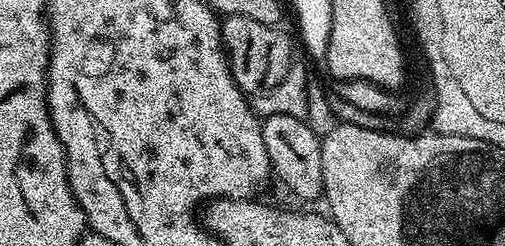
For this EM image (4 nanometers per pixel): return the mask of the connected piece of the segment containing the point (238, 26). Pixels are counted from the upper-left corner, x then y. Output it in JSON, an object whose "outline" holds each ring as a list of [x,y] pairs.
{"outline":[[[227,16],[221,20],[221,44],[225,47],[229,69],[239,90],[250,98],[271,90],[271,86],[279,86],[295,63],[293,44],[288,34],[281,30],[246,16]]]}

